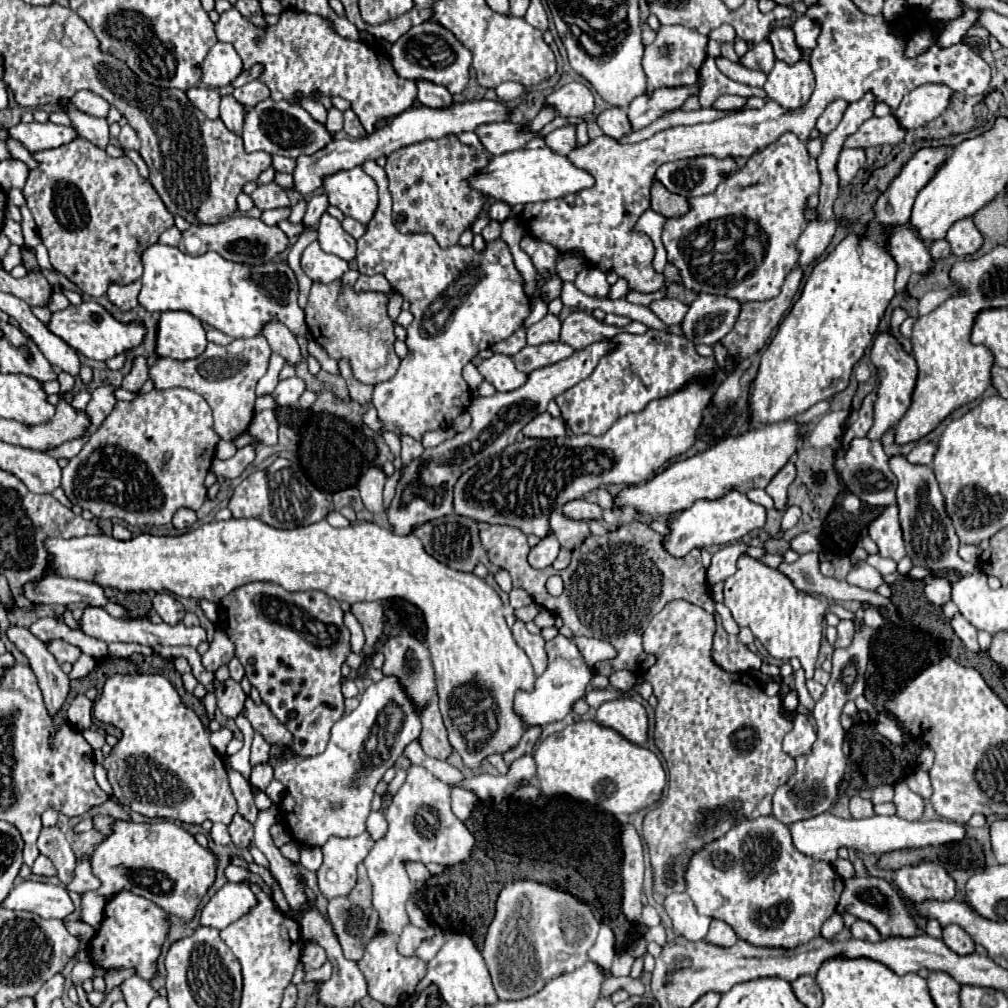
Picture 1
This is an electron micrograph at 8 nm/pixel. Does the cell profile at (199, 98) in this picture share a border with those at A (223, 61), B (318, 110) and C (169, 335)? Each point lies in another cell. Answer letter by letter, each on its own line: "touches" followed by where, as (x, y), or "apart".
A: touches (210, 87)
B: apart
C: apart

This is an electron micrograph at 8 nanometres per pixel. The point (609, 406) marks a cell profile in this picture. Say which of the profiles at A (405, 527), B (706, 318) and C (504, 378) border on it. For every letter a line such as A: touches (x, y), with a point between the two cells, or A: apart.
A: touches (592, 371)
B: touches (688, 339)
C: apart

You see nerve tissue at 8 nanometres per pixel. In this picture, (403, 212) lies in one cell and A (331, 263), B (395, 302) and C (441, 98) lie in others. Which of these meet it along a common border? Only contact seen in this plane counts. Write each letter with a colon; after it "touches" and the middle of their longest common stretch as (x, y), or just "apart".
A: apart
B: apart
C: apart

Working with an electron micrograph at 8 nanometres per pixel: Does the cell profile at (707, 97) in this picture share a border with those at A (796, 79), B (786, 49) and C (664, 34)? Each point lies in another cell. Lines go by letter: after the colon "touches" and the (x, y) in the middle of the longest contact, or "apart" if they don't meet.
A: touches (764, 91)
B: apart
C: touches (701, 66)

